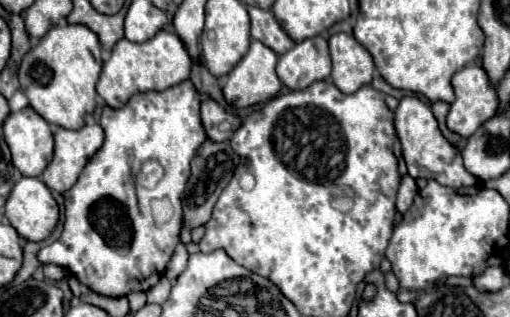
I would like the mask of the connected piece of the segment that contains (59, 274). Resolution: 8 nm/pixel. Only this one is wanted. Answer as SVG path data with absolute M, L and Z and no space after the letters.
M45 264L43 272L45 272L45 278L49 278L49 280L61 280L67 276L67 270L61 266L55 266L55 264Z

